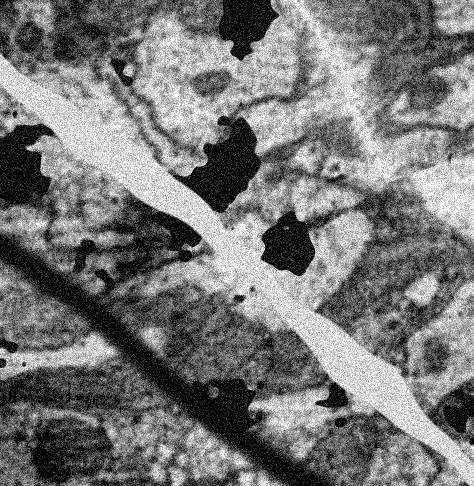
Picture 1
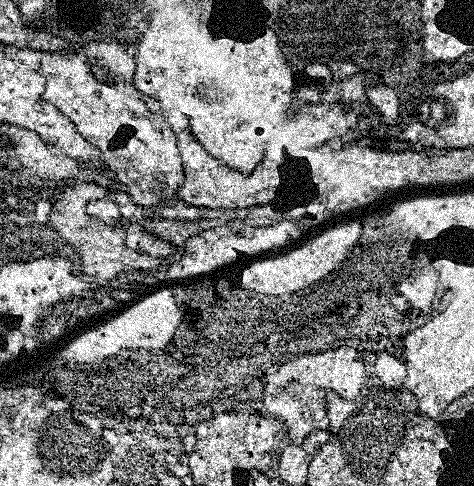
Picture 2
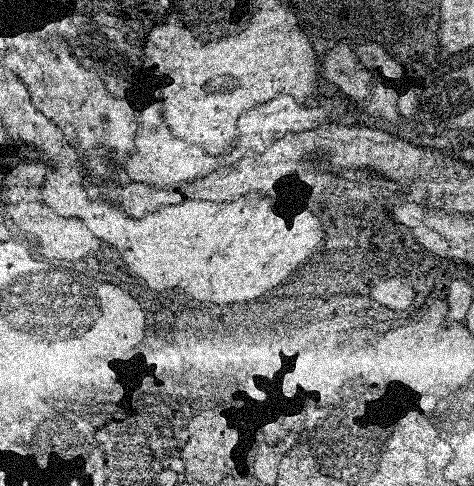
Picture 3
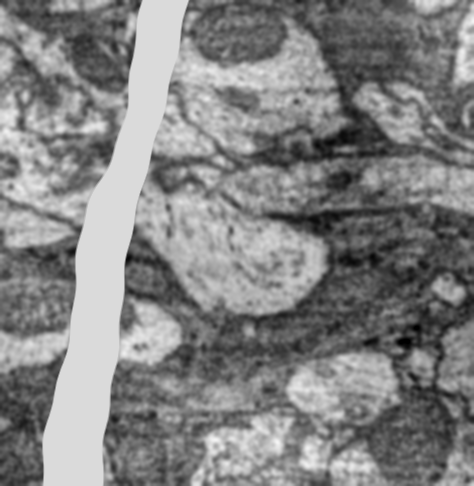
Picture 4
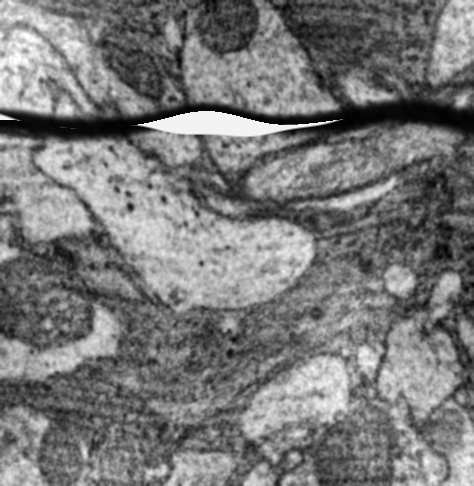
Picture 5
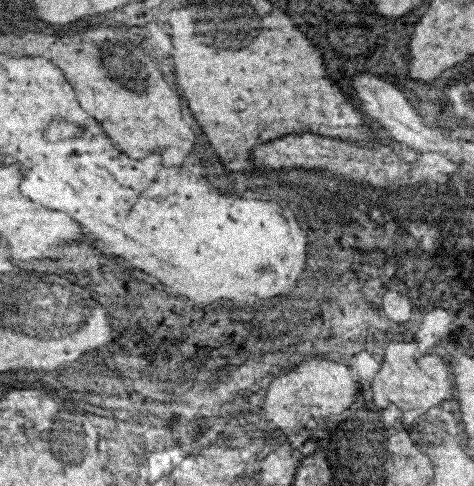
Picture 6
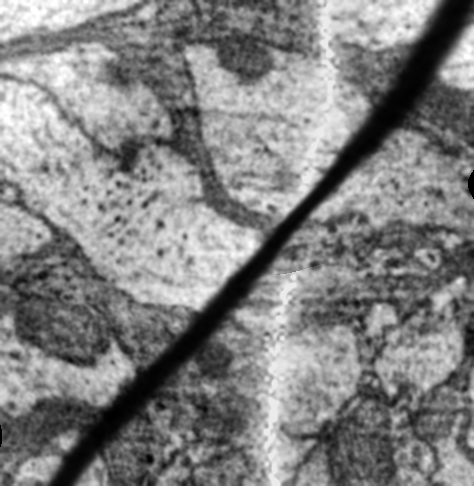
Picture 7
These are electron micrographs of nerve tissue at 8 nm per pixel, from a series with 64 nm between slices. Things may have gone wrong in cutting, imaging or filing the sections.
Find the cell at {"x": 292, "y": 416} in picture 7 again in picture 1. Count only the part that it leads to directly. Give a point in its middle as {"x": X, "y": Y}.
{"x": 267, "y": 421}

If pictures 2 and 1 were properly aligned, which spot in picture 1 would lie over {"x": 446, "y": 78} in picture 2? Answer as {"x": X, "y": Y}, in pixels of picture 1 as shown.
{"x": 448, "y": 57}

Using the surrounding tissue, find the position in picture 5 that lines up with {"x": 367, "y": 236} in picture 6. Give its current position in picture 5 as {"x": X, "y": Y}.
{"x": 368, "y": 225}

